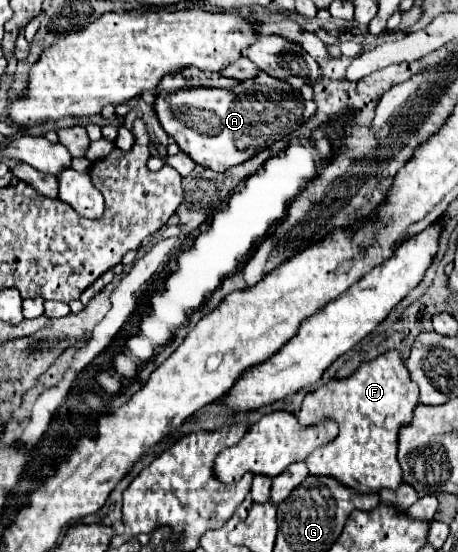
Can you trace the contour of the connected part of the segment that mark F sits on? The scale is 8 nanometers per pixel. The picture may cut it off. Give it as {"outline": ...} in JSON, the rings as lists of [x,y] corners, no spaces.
{"outline":[[[388,350],[370,362],[362,362],[356,372],[344,380],[330,380],[306,392],[302,408],[296,414],[298,420],[302,424],[316,424],[326,416],[340,426],[334,442],[322,444],[306,458],[310,474],[330,474],[358,492],[380,490],[384,486],[398,488],[402,482],[402,468],[396,460],[398,430],[412,420],[416,404],[418,386],[410,378],[398,350]]]}

